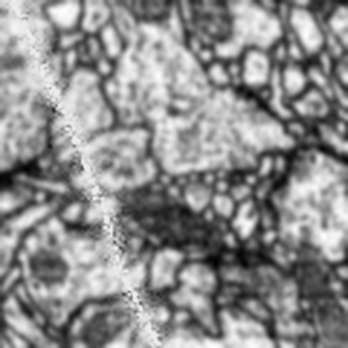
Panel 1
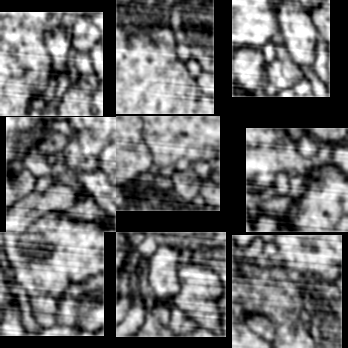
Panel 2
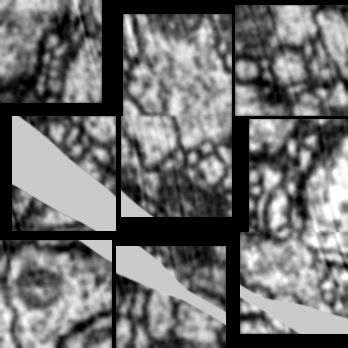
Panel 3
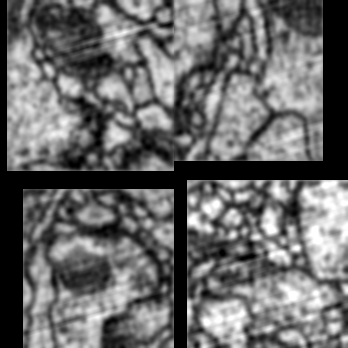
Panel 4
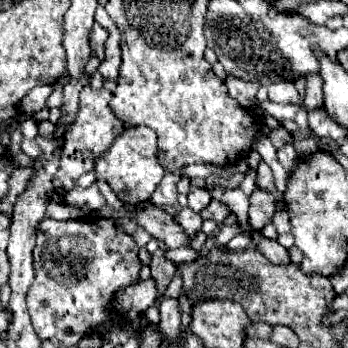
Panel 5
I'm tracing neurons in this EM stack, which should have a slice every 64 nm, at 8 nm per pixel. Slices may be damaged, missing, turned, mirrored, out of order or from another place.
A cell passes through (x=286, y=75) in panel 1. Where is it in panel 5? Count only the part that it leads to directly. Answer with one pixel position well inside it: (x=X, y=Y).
(x=313, y=98)

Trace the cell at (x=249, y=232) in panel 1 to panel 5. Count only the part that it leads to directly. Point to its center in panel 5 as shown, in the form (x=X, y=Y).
(x=262, y=204)

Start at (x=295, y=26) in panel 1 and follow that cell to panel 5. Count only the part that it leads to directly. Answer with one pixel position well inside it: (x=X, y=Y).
(x=340, y=96)

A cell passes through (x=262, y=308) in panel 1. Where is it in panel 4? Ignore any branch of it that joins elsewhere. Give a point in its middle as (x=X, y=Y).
(x=291, y=337)

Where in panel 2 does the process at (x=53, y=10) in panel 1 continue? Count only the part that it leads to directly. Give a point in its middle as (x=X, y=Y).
(x=58, y=41)

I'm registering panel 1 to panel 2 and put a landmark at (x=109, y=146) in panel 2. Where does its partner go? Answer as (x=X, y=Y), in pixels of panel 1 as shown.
(x=97, y=137)

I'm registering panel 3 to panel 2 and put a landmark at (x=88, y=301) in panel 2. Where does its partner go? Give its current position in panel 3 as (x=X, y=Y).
(x=86, y=344)

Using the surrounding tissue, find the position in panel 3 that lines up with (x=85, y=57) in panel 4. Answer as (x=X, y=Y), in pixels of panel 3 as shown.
(x=267, y=39)

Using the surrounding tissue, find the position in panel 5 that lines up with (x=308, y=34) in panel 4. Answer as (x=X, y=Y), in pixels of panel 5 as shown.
(x=159, y=47)

